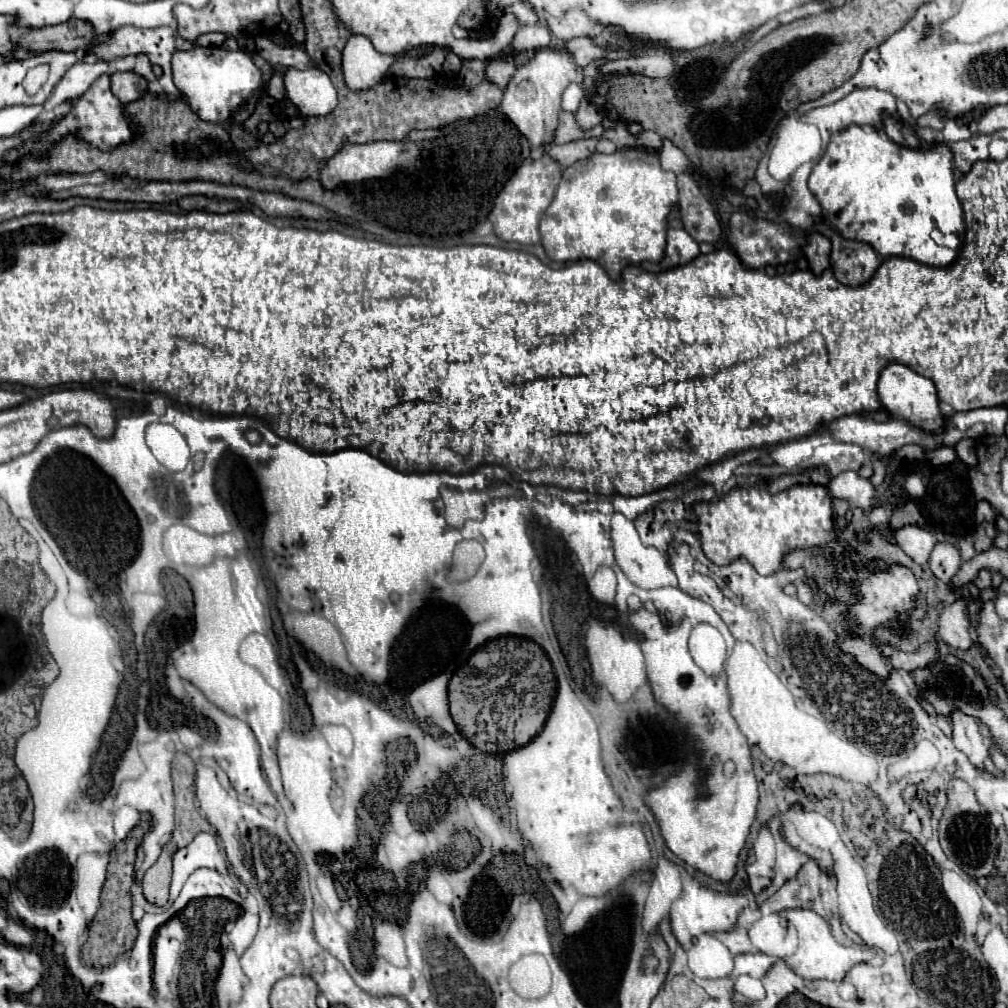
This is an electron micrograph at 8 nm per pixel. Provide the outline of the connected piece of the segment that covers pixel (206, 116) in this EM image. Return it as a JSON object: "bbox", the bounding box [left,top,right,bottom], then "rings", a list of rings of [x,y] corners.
{"bbox":[171,46,263,122],"rings":[[[195,46],[187,52],[175,52],[171,66],[175,86],[187,98],[191,110],[207,122],[225,122],[253,92],[263,86],[261,70],[243,50],[231,52],[219,46]]]}

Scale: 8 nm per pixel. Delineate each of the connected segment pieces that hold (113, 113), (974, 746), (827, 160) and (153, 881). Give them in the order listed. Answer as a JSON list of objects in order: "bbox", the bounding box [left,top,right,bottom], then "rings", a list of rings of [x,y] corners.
[{"bbox":[45,74,133,150],"rings":[[[109,74],[101,76],[81,98],[77,98],[73,102],[73,108],[65,114],[65,122],[61,122],[61,126],[57,126],[57,130],[49,132],[49,140],[47,140],[45,148],[49,148],[49,144],[61,140],[69,132],[77,134],[81,140],[85,140],[93,148],[101,148],[101,150],[115,148],[115,146],[129,142],[133,138],[133,130],[129,126],[129,120],[123,116],[123,104],[111,94]]]},{"bbox":[949,710,989,770],"rings":[[[955,710],[949,714],[949,722],[953,724],[953,742],[955,746],[967,754],[967,758],[983,770],[983,760],[989,756],[987,740],[981,734],[981,726],[977,718],[963,714],[961,710]]]},{"bbox":[809,126,965,268],"rings":[[[849,126],[837,134],[831,136],[829,140],[829,146],[825,150],[825,154],[821,156],[821,160],[815,164],[811,176],[809,176],[809,188],[811,192],[815,194],[815,198],[819,200],[821,208],[823,208],[823,216],[825,216],[825,222],[843,238],[847,240],[859,240],[859,242],[865,242],[869,246],[873,246],[881,256],[903,256],[903,258],[913,258],[915,262],[925,262],[927,266],[935,266],[935,268],[945,268],[949,266],[951,262],[957,260],[959,256],[959,250],[949,250],[945,246],[937,246],[933,240],[931,240],[931,232],[935,228],[939,228],[941,232],[959,232],[961,238],[965,238],[965,218],[963,218],[963,208],[961,208],[961,202],[957,198],[957,192],[955,192],[955,164],[953,164],[953,150],[945,144],[945,142],[937,142],[937,144],[927,144],[927,146],[919,146],[919,148],[907,148],[907,146],[901,146],[897,142],[893,142],[883,130],[877,130],[873,126]]]},{"bbox":[143,848,175,906],"rings":[[[169,848],[169,852],[159,856],[159,862],[145,872],[143,894],[145,894],[147,902],[151,902],[155,906],[165,906],[167,904],[169,884],[171,884],[171,862],[169,862],[169,858],[171,858],[173,852],[175,850]]]}]

